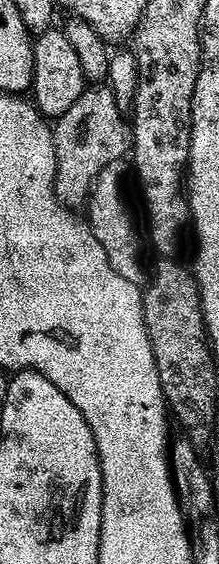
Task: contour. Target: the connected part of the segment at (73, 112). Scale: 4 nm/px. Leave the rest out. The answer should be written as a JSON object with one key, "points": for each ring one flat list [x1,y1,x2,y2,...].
{"points":[[104,83,89,84,78,95,74,107,55,118,52,138,56,144,56,194,69,207,87,202,102,167,121,160,130,145,125,114,116,106,111,89]]}

